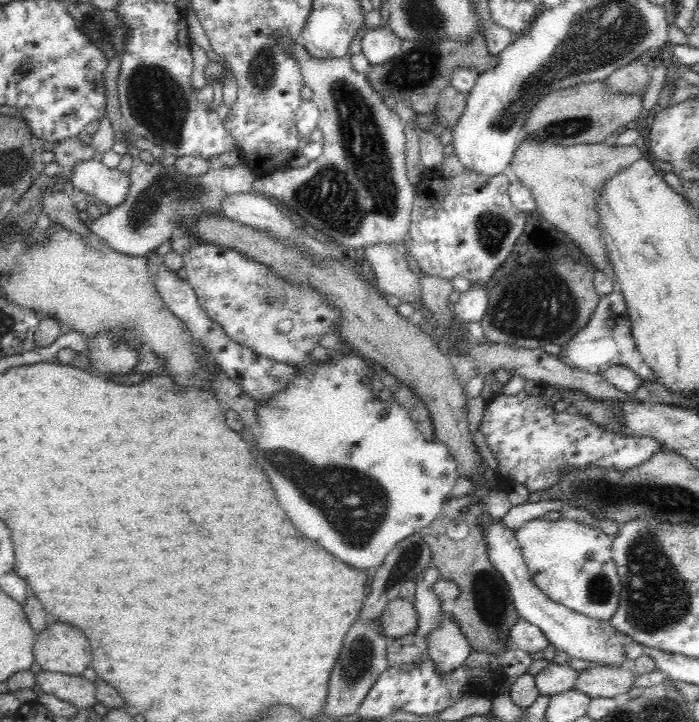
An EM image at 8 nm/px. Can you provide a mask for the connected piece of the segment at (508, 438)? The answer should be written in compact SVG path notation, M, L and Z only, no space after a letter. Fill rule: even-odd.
M524 391L516 395L500 394L496 399L486 403L483 420L479 426L479 431L486 438L486 444L490 447L494 458L498 460L500 475L508 476L516 483L524 484L530 493L546 490L550 484L557 481L561 470L568 467L584 468L596 465L623 471L643 463L654 452L661 450L660 445L653 439L620 437L602 431L602 429L590 425L583 416L579 416L574 410L566 410L562 414L555 415L552 408L546 407L545 401L540 396L527 396Z

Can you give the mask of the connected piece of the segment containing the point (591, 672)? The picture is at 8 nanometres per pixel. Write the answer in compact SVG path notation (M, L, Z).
M590 666L577 671L572 689L584 693L591 699L612 699L617 694L631 690L633 680L634 677L626 667L618 670L607 666Z

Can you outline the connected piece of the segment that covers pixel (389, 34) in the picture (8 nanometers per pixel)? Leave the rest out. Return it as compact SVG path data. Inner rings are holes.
M378 26L365 32L361 40L362 52L371 66L392 58L401 49L402 42L390 27Z

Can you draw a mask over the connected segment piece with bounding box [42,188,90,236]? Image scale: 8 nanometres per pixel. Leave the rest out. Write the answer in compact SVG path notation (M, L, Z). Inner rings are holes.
M49 188L44 190L42 196L43 214L48 216L52 221L62 223L64 227L84 236L90 232L86 229L82 220L76 218L76 207L71 203L70 198L63 195L63 191L51 193Z

